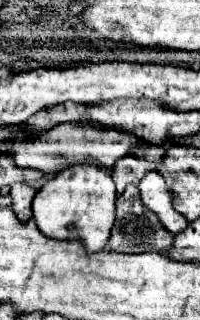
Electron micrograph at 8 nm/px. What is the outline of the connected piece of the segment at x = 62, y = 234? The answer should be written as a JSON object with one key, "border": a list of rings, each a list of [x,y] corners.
{"border":[[[74,164],[58,172],[38,190],[32,202],[34,222],[38,230],[56,240],[82,240],[88,252],[100,252],[108,244],[110,230],[116,218],[116,188],[114,180],[102,168],[90,164]]]}

